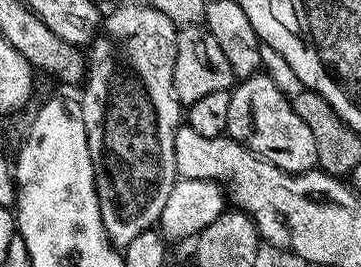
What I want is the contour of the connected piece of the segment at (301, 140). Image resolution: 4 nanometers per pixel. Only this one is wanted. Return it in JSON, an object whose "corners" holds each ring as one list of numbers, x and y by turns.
{"corners":[[265,73,241,80,230,91,226,135,242,144,253,155,267,159,272,165,291,175,315,170,316,142,311,130,293,111,291,100,283,91,276,89,274,82]]}

